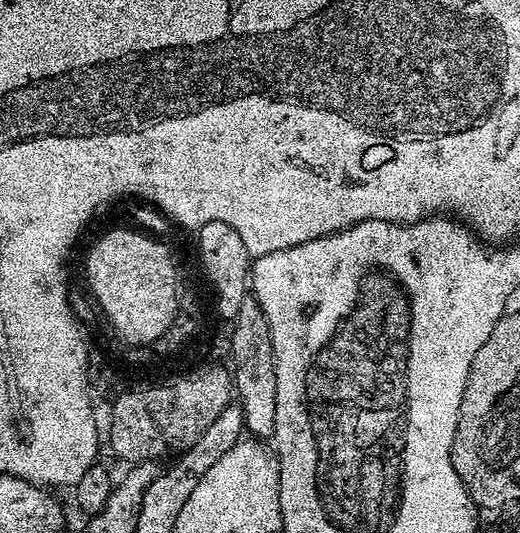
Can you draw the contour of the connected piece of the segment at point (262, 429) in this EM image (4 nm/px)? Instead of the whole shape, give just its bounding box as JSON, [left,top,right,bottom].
[230,297,276,437]

